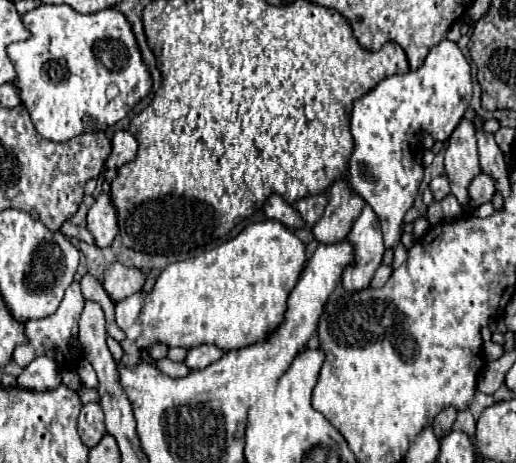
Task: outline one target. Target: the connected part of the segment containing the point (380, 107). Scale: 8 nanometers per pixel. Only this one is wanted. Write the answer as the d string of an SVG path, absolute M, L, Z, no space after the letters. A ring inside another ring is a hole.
M442 39L438 47L430 49L430 55L418 71L392 75L354 103L350 123L354 135L354 153L348 167L350 187L358 191L380 217L386 249L398 245L404 215L418 195L418 185L424 175L422 133L430 133L436 141L446 141L462 119L470 97L470 65L456 43Z

